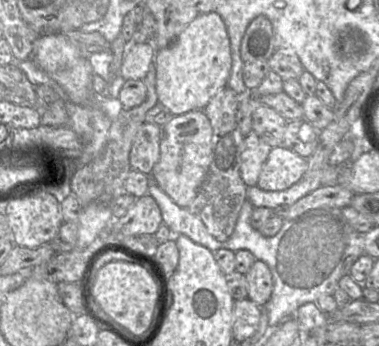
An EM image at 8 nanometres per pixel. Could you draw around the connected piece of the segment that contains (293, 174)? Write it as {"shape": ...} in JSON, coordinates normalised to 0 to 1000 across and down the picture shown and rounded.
{"shape":[[[747,425],[718,428],[675,538],[699,552],[747,552],[781,532],[810,491],[810,460]]]}

